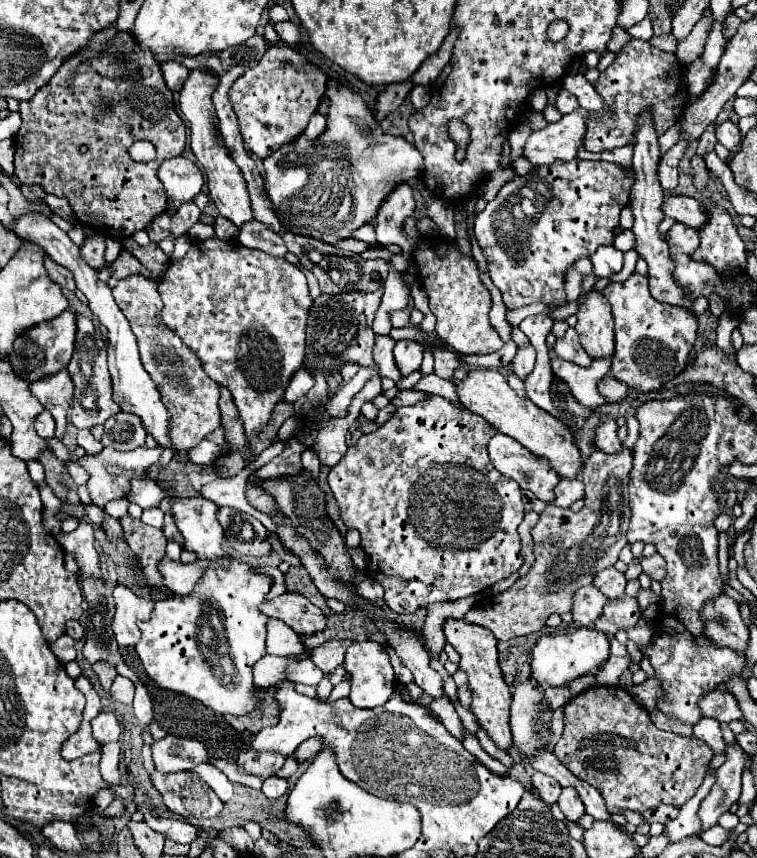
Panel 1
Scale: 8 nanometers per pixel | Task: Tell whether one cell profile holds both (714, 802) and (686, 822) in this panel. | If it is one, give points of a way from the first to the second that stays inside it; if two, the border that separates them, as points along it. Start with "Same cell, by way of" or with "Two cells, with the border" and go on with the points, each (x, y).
Two cells, with the border (689, 838), (695, 831), (701, 830), (701, 822), (696, 816), (696, 812), (702, 800), (710, 793), (712, 786), (716, 783), (717, 770)

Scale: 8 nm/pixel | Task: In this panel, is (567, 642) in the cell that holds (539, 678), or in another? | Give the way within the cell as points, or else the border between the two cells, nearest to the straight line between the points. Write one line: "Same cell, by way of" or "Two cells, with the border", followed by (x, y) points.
Same cell, by way of (553, 659)

